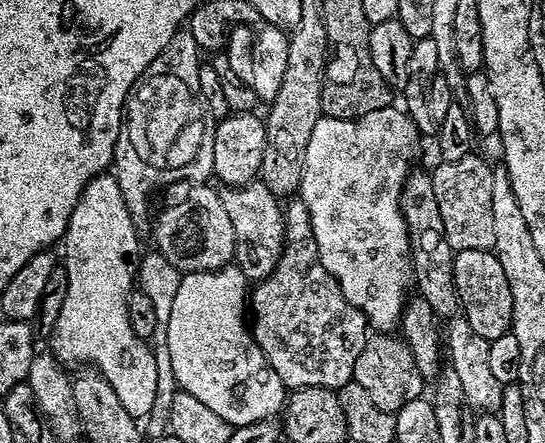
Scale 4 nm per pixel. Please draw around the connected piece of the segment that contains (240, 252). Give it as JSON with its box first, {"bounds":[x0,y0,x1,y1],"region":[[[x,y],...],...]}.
{"bounds":[221,181,286,281],"region":[[[255,181],[245,183],[242,187],[226,187],[221,197],[228,218],[232,221],[233,262],[242,270],[247,281],[268,277],[272,269],[276,269],[286,247],[286,216],[279,196],[272,194],[262,182]]]}

